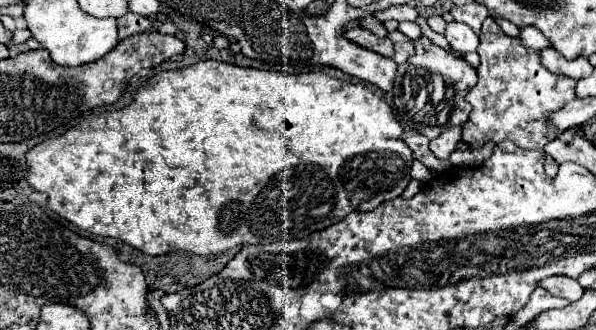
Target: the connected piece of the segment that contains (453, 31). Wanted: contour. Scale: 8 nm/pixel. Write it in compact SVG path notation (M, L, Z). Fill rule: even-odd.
M450 21L446 23L446 31L444 31L444 37L448 39L448 45L458 51L458 53L470 53L470 51L476 51L478 47L478 35L472 33L470 27L458 23L458 21Z

